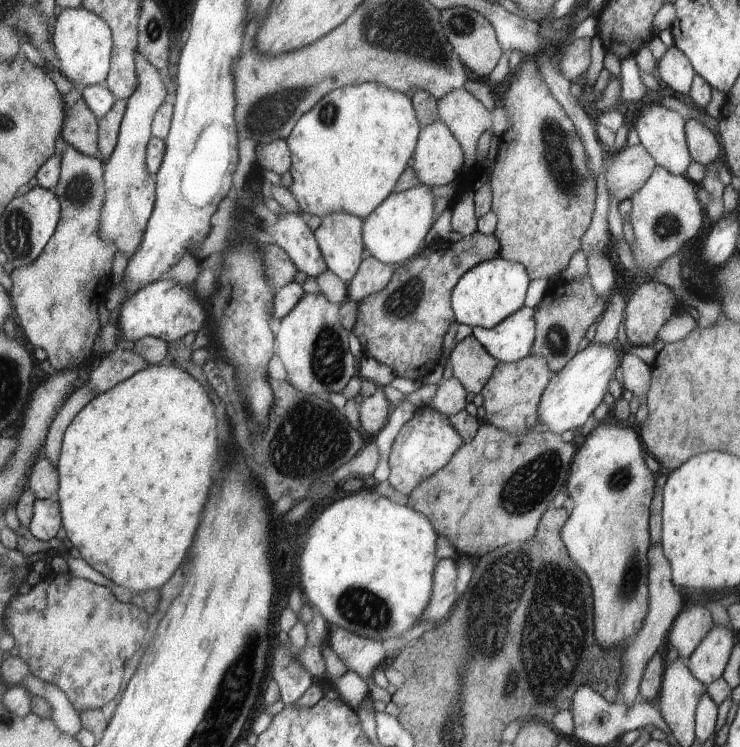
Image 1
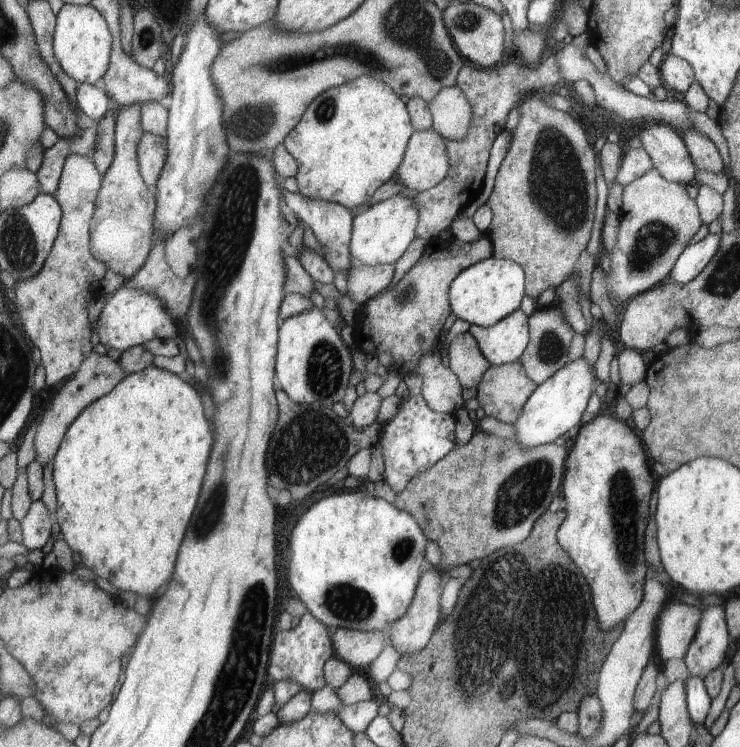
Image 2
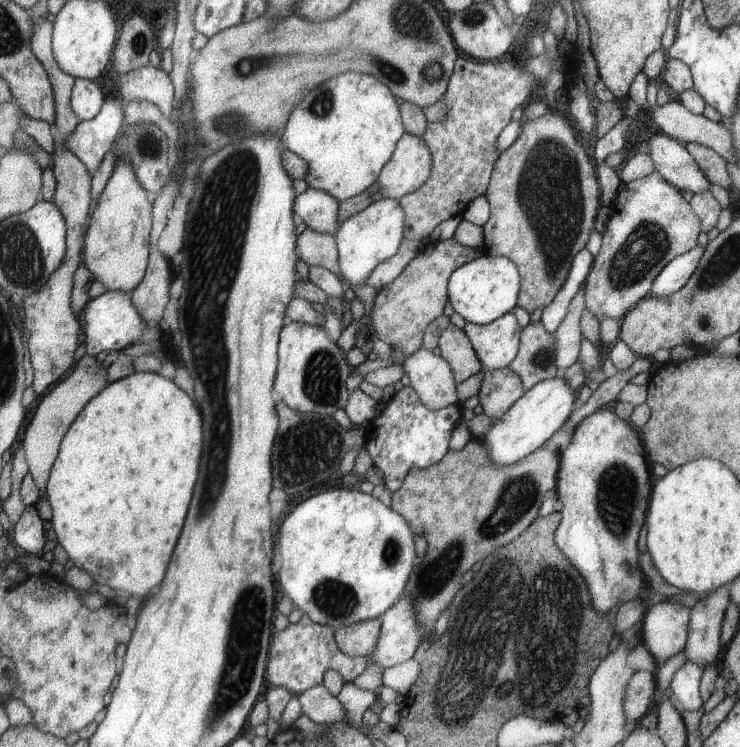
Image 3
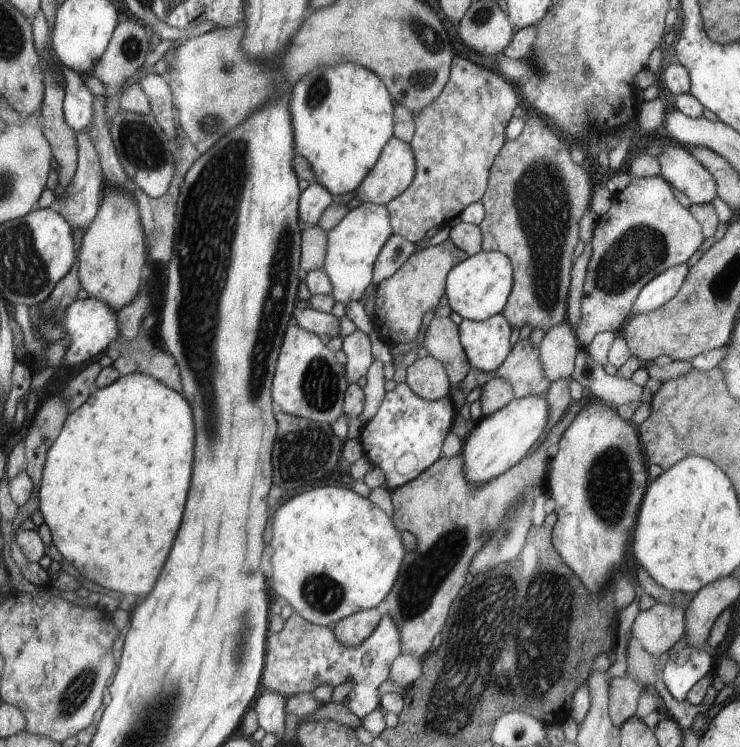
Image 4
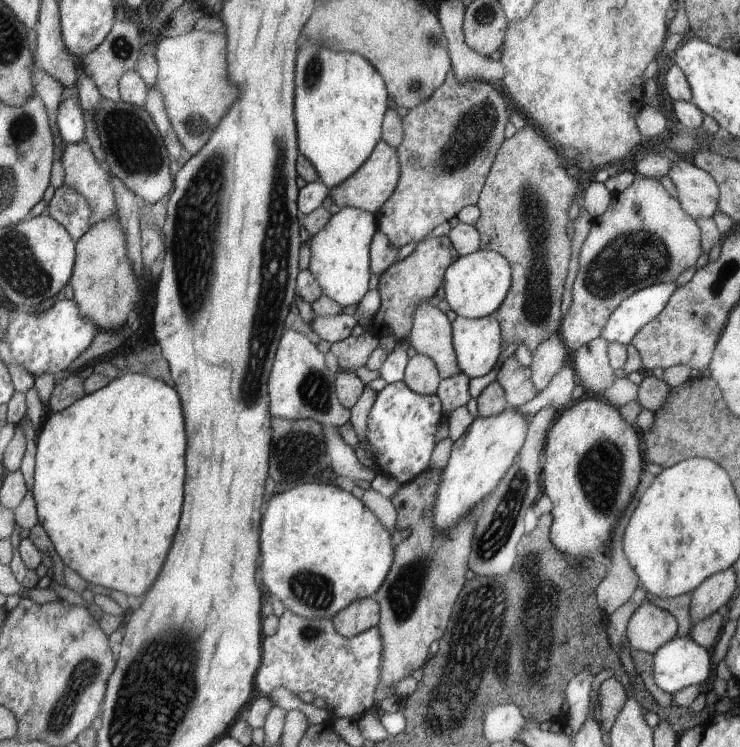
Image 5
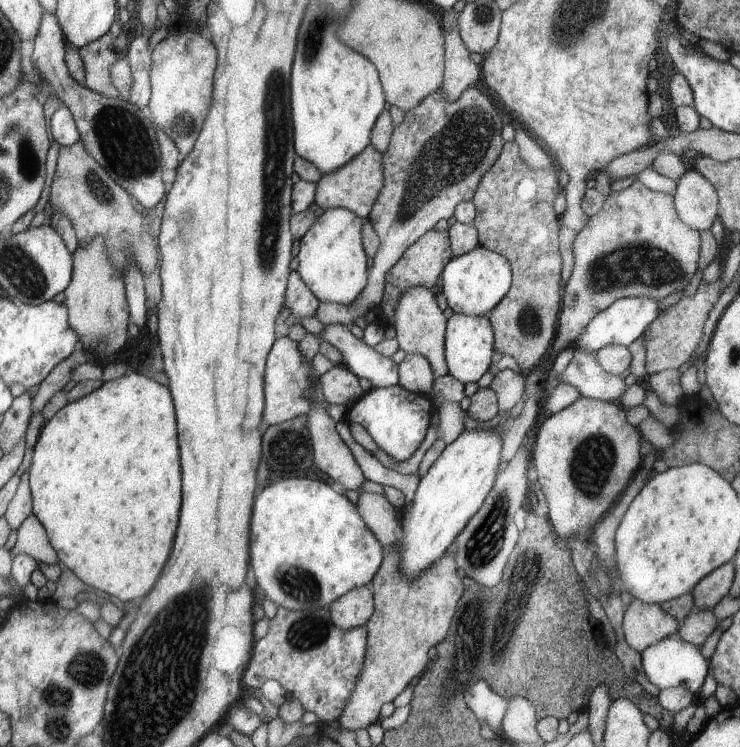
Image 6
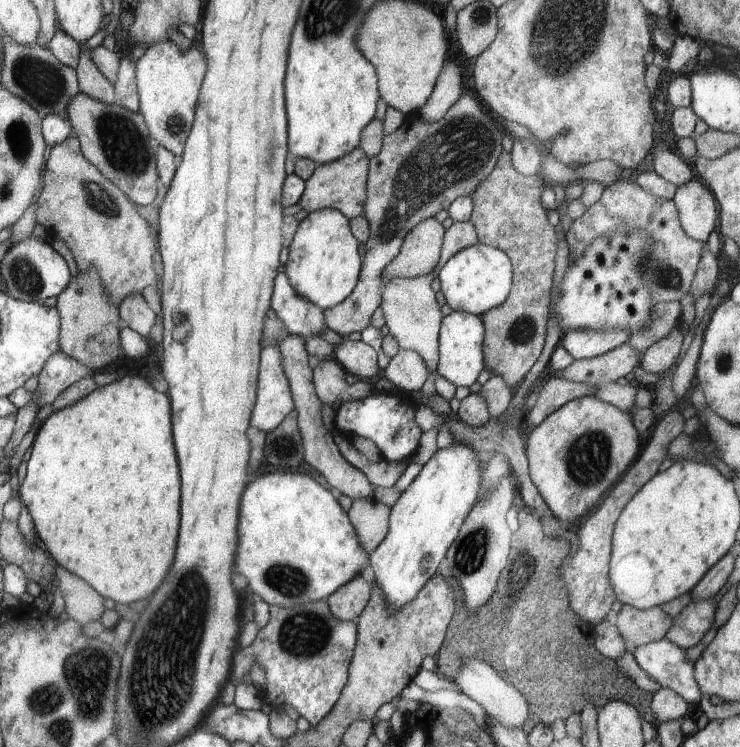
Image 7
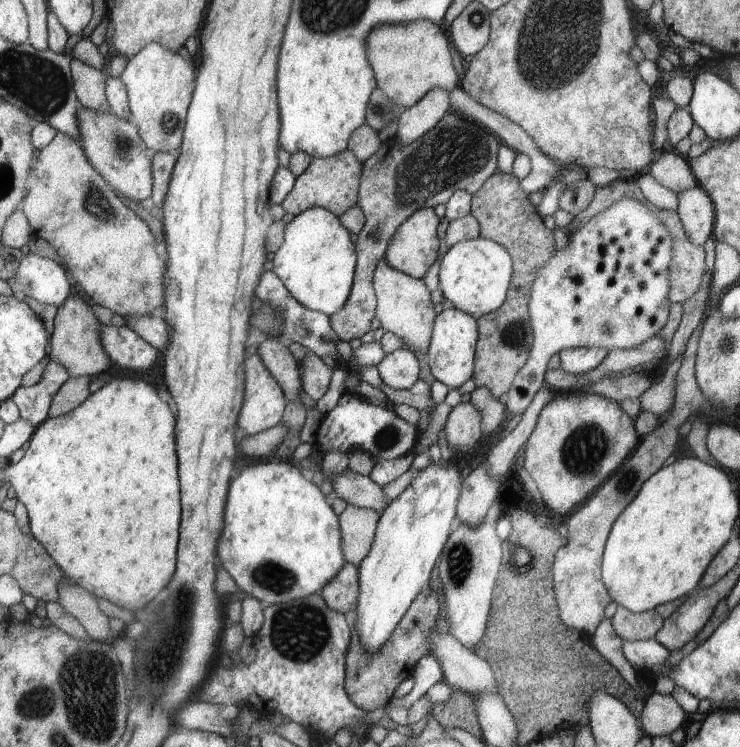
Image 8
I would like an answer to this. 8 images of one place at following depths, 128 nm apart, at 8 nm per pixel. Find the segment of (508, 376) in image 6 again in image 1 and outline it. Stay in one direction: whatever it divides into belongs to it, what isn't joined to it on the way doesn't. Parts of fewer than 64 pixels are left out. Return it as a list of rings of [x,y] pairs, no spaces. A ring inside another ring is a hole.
[[[589,274],[572,281],[558,281],[548,286],[541,300],[535,304],[535,336],[530,354],[543,356],[547,368],[557,372],[576,352],[585,330],[605,310],[607,300],[599,298],[591,288]]]

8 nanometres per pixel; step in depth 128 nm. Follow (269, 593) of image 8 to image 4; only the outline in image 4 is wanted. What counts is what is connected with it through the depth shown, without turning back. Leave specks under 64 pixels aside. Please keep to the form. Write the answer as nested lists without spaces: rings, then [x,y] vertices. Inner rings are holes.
[[[319,486],[287,498],[271,518],[271,578],[267,586],[285,600],[303,620],[319,626],[331,626],[338,620],[369,610],[386,599],[402,570],[403,544],[392,518],[366,497],[337,486]]]

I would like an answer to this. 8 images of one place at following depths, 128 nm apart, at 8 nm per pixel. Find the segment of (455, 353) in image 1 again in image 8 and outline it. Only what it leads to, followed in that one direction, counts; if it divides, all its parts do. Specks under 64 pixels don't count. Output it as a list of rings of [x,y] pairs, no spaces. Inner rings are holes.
[[[385,258],[379,260],[374,270],[375,296],[378,297],[378,307],[375,308],[375,318],[379,320],[380,327],[391,334],[395,334],[403,344],[413,352],[425,354],[431,344],[431,324],[434,324],[433,310],[429,292],[423,286],[423,278],[414,278],[408,274],[397,272],[391,266],[387,266]]]

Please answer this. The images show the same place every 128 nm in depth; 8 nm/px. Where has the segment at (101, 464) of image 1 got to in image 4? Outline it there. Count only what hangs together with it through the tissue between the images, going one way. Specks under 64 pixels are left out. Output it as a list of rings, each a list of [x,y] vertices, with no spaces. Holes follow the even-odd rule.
[[[137,371],[120,375],[115,382],[92,391],[89,398],[83,401],[81,406],[69,411],[57,438],[49,446],[45,454],[45,464],[41,470],[39,480],[39,492],[37,492],[37,508],[43,518],[45,526],[50,530],[52,544],[59,551],[82,578],[91,580],[103,588],[115,590],[124,595],[146,597],[147,592],[153,588],[153,582],[167,558],[167,552],[171,548],[171,542],[175,538],[183,504],[185,504],[185,490],[189,488],[189,476],[191,476],[191,456],[193,456],[193,422],[191,422],[191,410],[181,394],[167,388],[162,381],[155,380],[153,376],[138,373]]]

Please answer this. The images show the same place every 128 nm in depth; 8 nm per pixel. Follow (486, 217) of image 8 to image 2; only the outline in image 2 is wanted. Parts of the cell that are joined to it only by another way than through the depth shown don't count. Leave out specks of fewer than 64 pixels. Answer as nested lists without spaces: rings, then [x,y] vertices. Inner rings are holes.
[[[535,92],[521,100],[517,126],[511,132],[511,141],[486,200],[492,219],[484,232],[490,238],[494,251],[491,257],[508,258],[522,266],[525,273],[525,294],[537,298],[545,288],[559,286],[575,269],[577,256],[586,248],[595,210],[595,156],[585,140],[583,128],[571,120],[567,112],[557,112],[543,104]]]

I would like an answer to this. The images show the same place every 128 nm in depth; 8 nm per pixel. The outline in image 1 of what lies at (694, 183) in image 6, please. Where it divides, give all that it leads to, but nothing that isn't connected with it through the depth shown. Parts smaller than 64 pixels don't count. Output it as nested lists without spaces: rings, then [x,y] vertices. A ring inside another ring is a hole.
[[[653,102],[639,111],[639,116],[635,120],[635,130],[641,146],[654,157],[656,165],[663,166],[671,174],[685,175],[686,168],[689,166],[690,154],[688,153],[684,124],[685,120],[679,113],[667,109],[658,102]]]

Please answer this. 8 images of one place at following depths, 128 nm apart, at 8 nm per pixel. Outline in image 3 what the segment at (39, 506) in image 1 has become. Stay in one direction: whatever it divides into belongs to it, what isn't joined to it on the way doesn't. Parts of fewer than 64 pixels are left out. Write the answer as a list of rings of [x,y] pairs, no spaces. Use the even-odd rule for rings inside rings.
[[[27,506],[13,525],[8,535],[14,547],[24,550],[28,554],[39,554],[45,540],[41,520],[37,516],[35,506]]]

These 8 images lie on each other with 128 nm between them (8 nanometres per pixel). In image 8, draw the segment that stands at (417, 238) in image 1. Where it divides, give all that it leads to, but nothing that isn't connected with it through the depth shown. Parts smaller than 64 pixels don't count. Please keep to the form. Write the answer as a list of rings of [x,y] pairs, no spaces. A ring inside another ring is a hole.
[[[321,207],[307,208],[291,218],[291,222],[283,228],[283,242],[273,253],[273,271],[283,282],[287,292],[303,306],[313,311],[319,311],[326,315],[333,315],[346,303],[353,286],[353,266],[357,266],[358,254],[353,252],[353,242],[343,228],[342,222],[335,218],[334,213]]]

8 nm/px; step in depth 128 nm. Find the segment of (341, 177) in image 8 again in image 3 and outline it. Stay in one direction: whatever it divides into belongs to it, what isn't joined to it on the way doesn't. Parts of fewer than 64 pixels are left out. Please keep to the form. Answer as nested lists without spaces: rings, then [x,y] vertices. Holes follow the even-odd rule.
[[[403,133],[376,180],[383,199],[398,200],[421,188],[431,174],[431,150],[419,136]]]

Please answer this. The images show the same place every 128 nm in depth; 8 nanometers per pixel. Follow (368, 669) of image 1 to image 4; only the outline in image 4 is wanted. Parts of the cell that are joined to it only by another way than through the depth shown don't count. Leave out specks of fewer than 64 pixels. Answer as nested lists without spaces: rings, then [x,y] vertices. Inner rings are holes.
[[[376,607],[350,614],[330,627],[343,646],[357,646],[367,638],[378,626],[381,612]]]

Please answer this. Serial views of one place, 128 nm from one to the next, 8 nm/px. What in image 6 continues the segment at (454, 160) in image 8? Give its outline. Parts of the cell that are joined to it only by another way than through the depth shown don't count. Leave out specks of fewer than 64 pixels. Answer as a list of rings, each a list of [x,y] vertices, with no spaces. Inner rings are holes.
[[[469,86],[455,101],[445,101],[440,88],[428,95],[422,103],[405,112],[403,121],[392,130],[386,152],[382,159],[382,184],[378,197],[370,209],[367,220],[378,239],[378,248],[367,270],[366,287],[350,304],[318,304],[314,317],[324,326],[344,325],[350,327],[357,316],[361,316],[369,306],[381,304],[385,279],[392,267],[401,259],[405,251],[415,240],[435,225],[438,220],[446,220],[454,214],[455,206],[462,201],[472,201],[482,177],[493,167],[502,153],[501,112],[487,100],[483,92]]]

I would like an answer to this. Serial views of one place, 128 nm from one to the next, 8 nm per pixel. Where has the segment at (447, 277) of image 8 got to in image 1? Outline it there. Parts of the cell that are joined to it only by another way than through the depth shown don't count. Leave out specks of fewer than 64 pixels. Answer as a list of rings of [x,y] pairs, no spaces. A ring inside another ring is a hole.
[[[493,257],[471,267],[451,291],[451,308],[458,324],[488,329],[521,308],[526,300],[529,274],[521,263]]]

